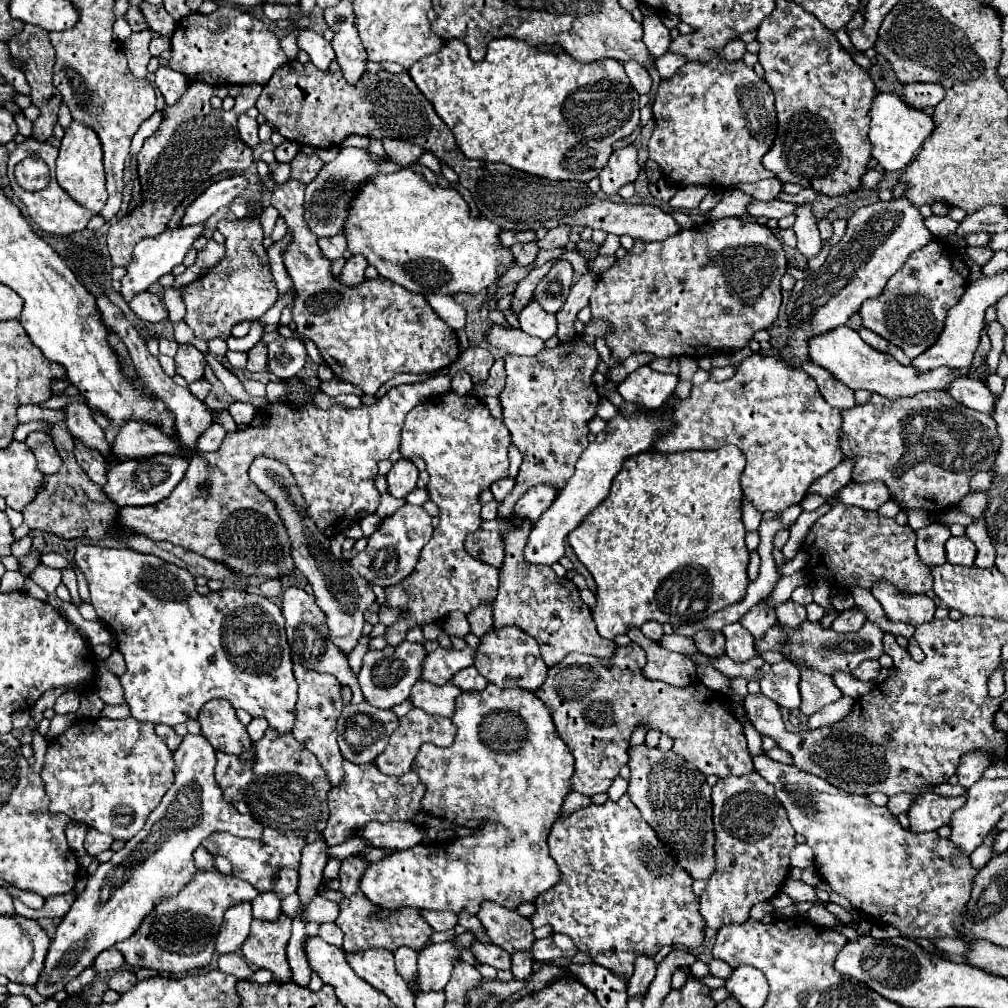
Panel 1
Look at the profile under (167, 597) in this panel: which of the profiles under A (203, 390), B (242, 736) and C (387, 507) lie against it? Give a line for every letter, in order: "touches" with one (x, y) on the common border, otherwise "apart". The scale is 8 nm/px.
A: apart
B: touches (216, 698)
C: apart

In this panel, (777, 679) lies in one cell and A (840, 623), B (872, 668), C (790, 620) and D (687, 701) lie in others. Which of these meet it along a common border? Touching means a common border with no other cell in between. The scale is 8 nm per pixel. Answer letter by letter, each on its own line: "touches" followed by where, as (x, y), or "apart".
A: apart
B: apart
C: apart
D: apart

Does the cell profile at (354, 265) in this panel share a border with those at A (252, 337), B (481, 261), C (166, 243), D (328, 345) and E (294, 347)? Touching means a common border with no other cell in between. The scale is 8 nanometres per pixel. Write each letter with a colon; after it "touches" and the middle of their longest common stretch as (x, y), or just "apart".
A: apart
B: touches (364, 256)
C: apart
D: touches (350, 285)
E: apart

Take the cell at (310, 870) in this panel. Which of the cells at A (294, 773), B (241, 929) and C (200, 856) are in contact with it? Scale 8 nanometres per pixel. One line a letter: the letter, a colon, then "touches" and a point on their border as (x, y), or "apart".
A: touches (299, 868)
B: apart
C: apart

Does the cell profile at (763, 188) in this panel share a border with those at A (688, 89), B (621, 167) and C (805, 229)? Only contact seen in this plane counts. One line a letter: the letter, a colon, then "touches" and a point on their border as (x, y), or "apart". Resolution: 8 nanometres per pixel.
A: touches (756, 181)
B: apart
C: apart

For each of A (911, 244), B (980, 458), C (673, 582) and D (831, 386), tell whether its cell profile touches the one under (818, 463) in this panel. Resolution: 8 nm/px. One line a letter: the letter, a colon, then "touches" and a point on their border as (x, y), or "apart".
A: touches (782, 360)
B: touches (839, 436)
C: touches (714, 449)
D: touches (819, 391)

